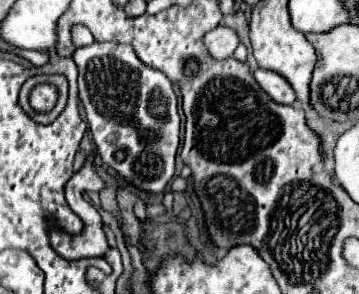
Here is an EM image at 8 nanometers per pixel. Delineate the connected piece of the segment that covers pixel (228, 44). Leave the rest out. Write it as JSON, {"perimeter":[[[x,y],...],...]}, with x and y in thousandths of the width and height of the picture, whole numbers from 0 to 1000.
{"perimeter":[[[610,85],[565,126],[565,153],[593,201],[632,201],[649,187],[655,160],[666,153],[666,133],[649,99]]]}

